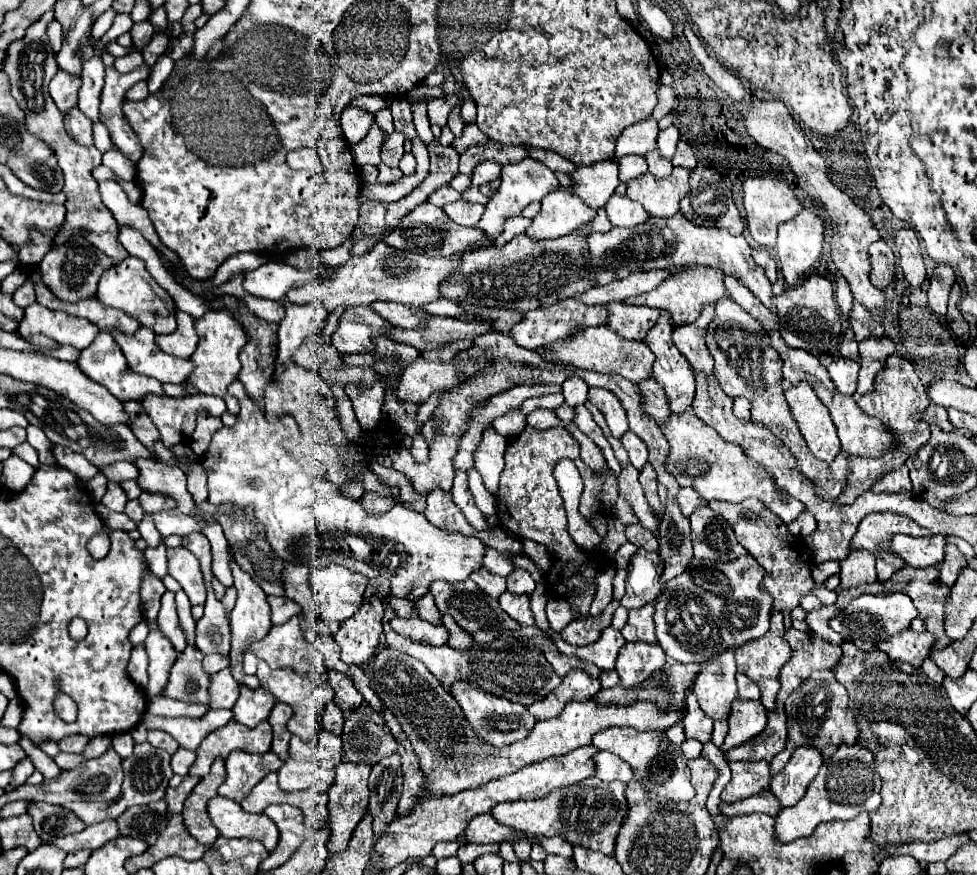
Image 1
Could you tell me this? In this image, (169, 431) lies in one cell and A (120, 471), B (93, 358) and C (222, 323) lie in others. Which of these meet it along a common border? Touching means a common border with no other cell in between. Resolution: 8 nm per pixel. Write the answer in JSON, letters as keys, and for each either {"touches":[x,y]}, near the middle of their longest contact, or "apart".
{"A":"apart","B":{"touches":[151,393]},"C":{"touches":[216,395]}}

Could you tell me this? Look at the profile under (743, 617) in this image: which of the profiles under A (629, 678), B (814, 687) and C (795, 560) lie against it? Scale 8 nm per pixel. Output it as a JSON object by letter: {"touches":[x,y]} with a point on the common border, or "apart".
{"A":{"touches":[663,650]},"B":"apart","C":{"touches":[763,578]}}

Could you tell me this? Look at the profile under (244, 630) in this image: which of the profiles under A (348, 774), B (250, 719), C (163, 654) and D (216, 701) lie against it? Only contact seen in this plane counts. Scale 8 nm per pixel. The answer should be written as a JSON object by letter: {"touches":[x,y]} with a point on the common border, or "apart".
{"A":"apart","B":{"touches":[250,687]},"C":"apart","D":{"touches":[234,677]}}

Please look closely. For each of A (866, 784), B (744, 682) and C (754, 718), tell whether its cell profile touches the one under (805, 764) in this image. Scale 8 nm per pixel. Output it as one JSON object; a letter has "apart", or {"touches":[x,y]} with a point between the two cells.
{"A":{"touches":[806,789]},"B":"apart","C":"apart"}

